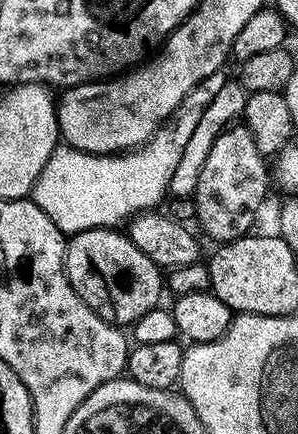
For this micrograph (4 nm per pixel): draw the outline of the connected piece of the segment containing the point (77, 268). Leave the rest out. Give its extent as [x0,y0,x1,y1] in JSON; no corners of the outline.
[65,228,165,326]

